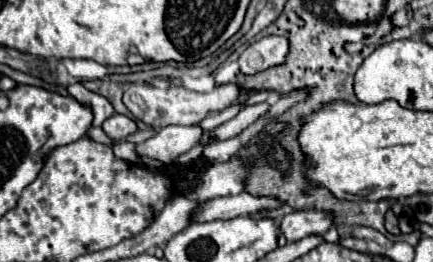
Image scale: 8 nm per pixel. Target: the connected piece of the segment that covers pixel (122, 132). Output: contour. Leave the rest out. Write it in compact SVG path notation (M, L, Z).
M113 114L111 118L107 118L101 126L105 130L105 134L113 140L121 140L121 138L127 138L129 134L133 134L137 130L135 122L123 114Z

